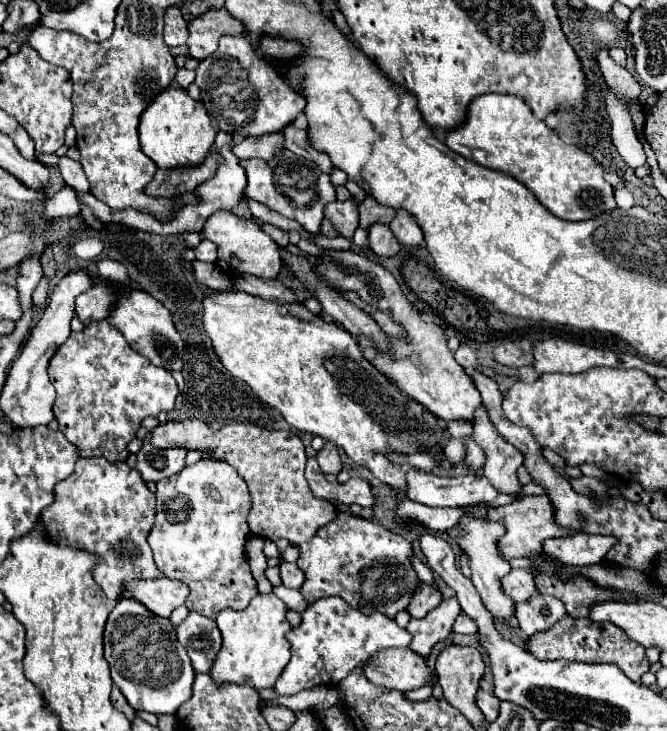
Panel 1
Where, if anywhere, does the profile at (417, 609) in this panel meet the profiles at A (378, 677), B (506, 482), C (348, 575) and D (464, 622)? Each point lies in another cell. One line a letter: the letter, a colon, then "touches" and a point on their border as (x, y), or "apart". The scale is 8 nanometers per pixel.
A: apart
B: apart
C: touches (413, 596)
D: apart

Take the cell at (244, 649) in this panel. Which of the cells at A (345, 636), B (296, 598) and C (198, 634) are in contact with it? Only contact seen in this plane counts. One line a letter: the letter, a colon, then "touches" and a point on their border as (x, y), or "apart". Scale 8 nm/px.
A: touches (289, 658)
B: touches (281, 599)
C: touches (220, 645)

